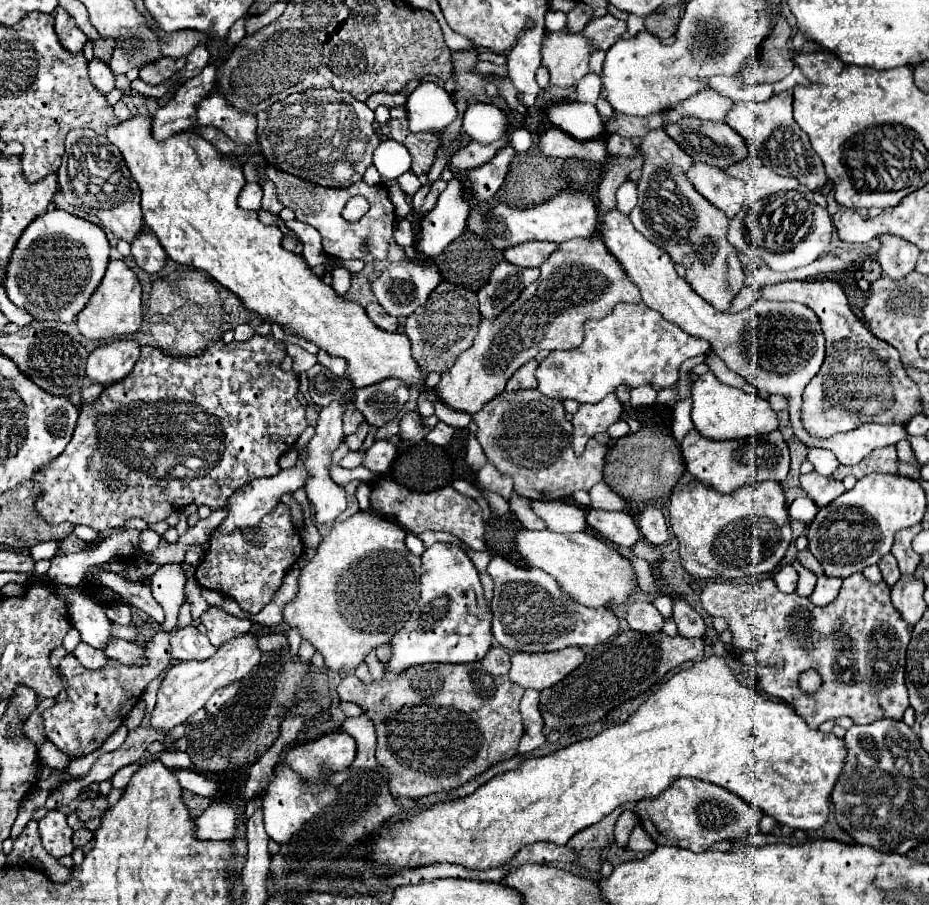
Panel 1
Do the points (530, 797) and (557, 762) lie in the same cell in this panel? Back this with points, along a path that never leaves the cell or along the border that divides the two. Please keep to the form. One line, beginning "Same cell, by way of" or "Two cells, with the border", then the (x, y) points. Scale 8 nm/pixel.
Same cell, by way of (545, 780)

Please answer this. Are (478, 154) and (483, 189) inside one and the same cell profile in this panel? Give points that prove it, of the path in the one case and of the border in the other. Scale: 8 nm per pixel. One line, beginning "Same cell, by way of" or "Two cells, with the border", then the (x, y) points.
Two cells, with the border (468, 172), (473, 168), (478, 168), (490, 162), (491, 158), (494, 158), (495, 154), (498, 154), (498, 151), (509, 143)

